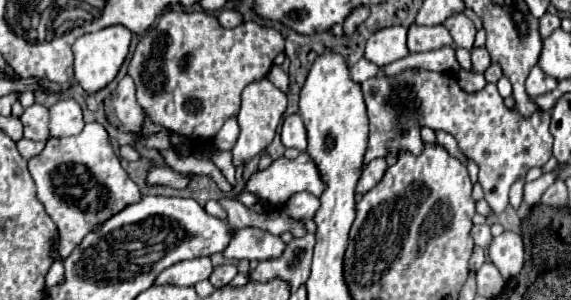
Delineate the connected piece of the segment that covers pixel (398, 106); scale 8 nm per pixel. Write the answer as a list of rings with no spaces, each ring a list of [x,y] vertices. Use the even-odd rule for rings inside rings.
[[[404,70],[404,72],[396,74],[396,76],[376,76],[376,78],[368,78],[366,82],[362,82],[362,92],[364,92],[366,110],[368,110],[368,120],[370,120],[370,136],[368,136],[368,150],[366,150],[366,154],[364,154],[364,168],[366,168],[366,164],[368,164],[370,160],[374,160],[374,158],[386,158],[388,154],[392,154],[392,156],[396,156],[396,158],[400,156],[400,152],[420,154],[420,152],[424,150],[424,140],[422,140],[422,136],[420,136],[420,130],[422,130],[424,126],[430,128],[430,130],[434,130],[434,132],[436,132],[436,130],[444,130],[444,132],[452,134],[452,136],[456,138],[460,150],[462,150],[470,160],[474,160],[474,162],[478,164],[478,168],[480,168],[480,180],[478,180],[478,182],[480,182],[480,186],[484,188],[484,200],[490,204],[490,208],[492,208],[496,214],[500,214],[500,212],[506,210],[510,186],[512,186],[518,178],[524,178],[530,168],[544,166],[544,164],[548,162],[548,158],[552,156],[552,134],[550,134],[550,130],[548,130],[548,126],[550,126],[550,114],[548,114],[548,112],[534,112],[534,114],[530,114],[530,116],[522,116],[520,112],[506,108],[506,106],[504,106],[504,98],[498,94],[498,88],[496,88],[494,82],[486,84],[480,92],[468,94],[468,92],[464,92],[464,90],[460,88],[460,84],[458,84],[458,80],[456,80],[454,74],[438,74],[438,72],[428,72],[428,70]]]

